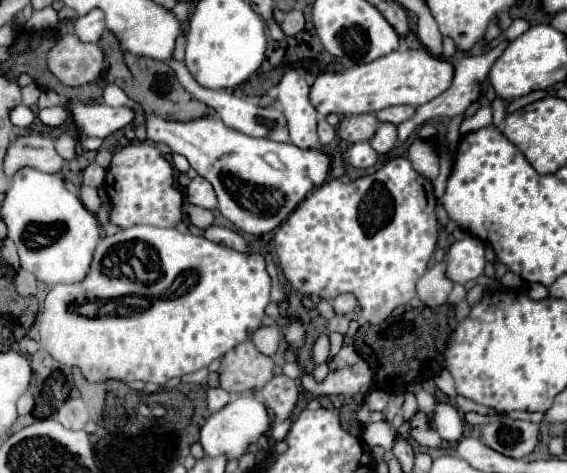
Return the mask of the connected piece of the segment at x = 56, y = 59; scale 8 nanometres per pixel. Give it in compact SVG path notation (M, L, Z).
M63 35L47 53L51 73L69 87L93 83L103 71L103 51L97 43L83 43L77 35Z

